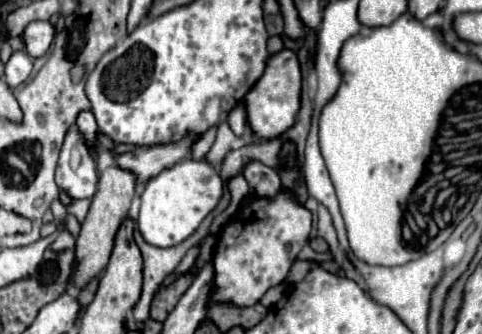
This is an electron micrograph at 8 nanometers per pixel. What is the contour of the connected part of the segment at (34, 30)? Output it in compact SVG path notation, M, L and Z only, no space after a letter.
M35 21L35 23L29 23L27 29L23 31L25 51L31 57L41 57L49 49L53 37L55 37L55 25L51 21Z

